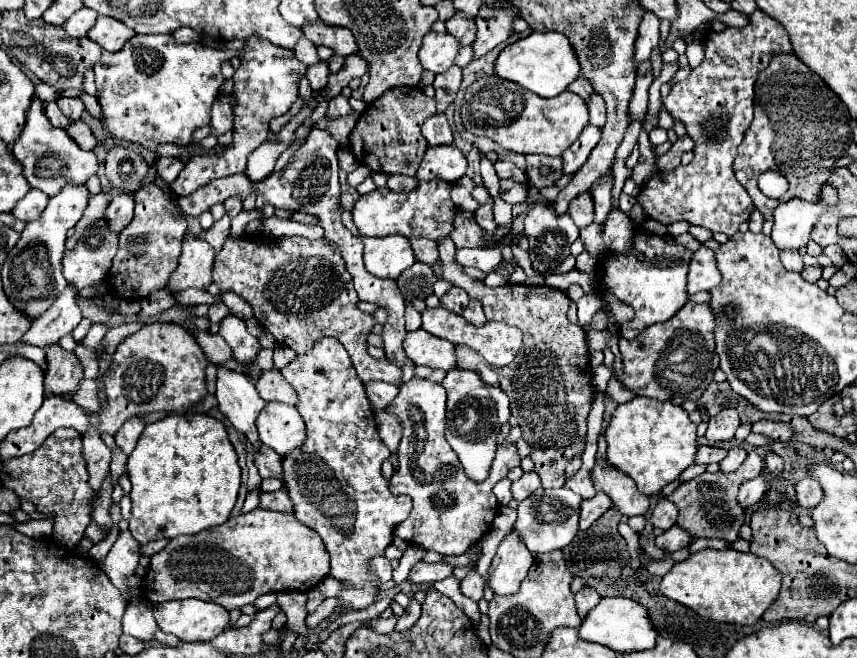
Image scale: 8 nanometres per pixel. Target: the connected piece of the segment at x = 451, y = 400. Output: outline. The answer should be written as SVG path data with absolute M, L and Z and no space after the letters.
M465 369L449 371L441 385L447 391L447 433L445 437L451 449L457 453L467 477L475 483L485 481L491 469L491 461L495 459L499 431L511 417L509 397L499 387L483 383L477 373L465 371Z

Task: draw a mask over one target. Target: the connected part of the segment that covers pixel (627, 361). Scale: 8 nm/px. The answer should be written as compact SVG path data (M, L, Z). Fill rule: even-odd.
M687 301L669 321L649 325L631 341L621 337L619 351L623 361L623 377L619 381L635 395L671 401L675 405L697 401L713 381L713 373L719 367L713 329L715 317L709 305Z

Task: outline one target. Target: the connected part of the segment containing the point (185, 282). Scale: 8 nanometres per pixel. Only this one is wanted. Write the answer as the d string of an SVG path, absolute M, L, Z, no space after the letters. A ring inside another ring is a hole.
M185 233L183 237L183 247L181 247L181 257L179 265L173 271L171 279L165 285L165 291L171 295L195 287L195 289L207 289L211 285L211 269L215 261L215 251L213 247L199 239L193 233Z

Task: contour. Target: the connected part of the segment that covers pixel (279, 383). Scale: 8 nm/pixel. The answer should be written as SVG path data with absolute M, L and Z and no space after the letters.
M277 369L263 371L263 375L257 381L257 391L265 401L281 401L281 403L297 405L297 393Z

